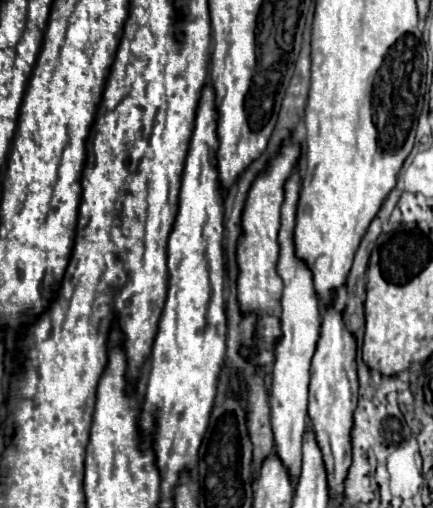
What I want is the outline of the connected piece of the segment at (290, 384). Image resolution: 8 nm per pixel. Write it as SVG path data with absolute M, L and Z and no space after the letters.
M294 172L286 182L286 198L282 204L282 228L280 228L280 260L278 274L284 280L282 292L282 340L276 346L276 362L272 368L272 432L274 432L274 448L284 468L288 470L292 484L298 482L300 464L302 464L302 442L306 434L308 420L308 382L310 382L310 362L316 352L316 344L320 338L320 308L312 284L312 274L308 266L296 258L294 254L294 218L296 218L296 202L298 202L298 172Z

